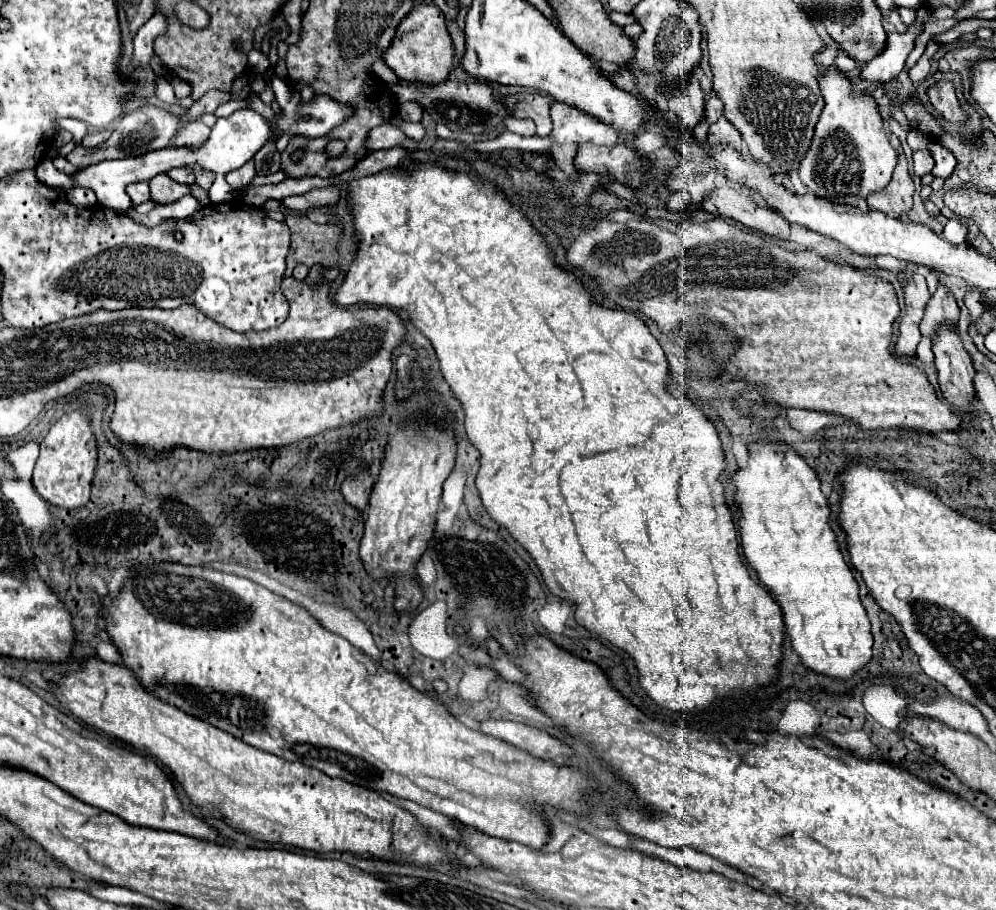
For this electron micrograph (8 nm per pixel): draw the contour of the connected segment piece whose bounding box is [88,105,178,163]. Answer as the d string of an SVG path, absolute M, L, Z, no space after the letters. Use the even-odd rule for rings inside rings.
M150 105L142 107L140 111L126 113L120 119L120 125L112 131L110 139L104 141L100 147L92 149L92 153L88 153L88 163L100 163L104 159L120 159L120 157L138 157L154 149L164 149L170 145L170 139L176 133L176 123L178 123L178 117Z

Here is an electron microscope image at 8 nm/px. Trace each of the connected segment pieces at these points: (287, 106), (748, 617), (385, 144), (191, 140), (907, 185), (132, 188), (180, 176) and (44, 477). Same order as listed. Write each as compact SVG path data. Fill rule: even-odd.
M270 70L267 73L276 93L276 101L284 109L284 117L278 119L278 133L290 131L290 135L322 137L350 115L348 107L342 107L326 95L316 95L310 103L302 105L298 91L290 89L284 79L276 77Z
M418 165L412 171L384 169L372 177L350 181L350 205L360 239L360 253L352 261L336 293L336 303L344 307L360 303L398 309L404 309L404 305L416 307L412 321L432 341L442 375L454 397L462 403L466 435L480 451L476 489L480 491L482 503L490 517L530 553L548 591L576 605L574 619L578 625L620 647L634 659L640 687L664 709L702 711L726 699L732 691L756 691L770 685L778 677L782 663L782 609L766 587L750 579L738 553L738 533L720 481L726 473L726 457L718 433L690 399L674 397L666 391L668 361L646 323L638 315L610 311L592 303L580 281L554 265L550 249L526 217L518 213L496 187L478 183L466 173L454 173L432 165Z
M382 125L370 131L368 139L368 149L370 151L380 151L380 149L390 149L390 147L404 147L408 153L416 151L416 141L406 137L398 127L394 125Z
M194 121L178 131L174 145L202 145L206 137L210 137L210 129L204 123Z
M894 133L890 135L890 145L894 145L894 149L900 153L898 165L892 173L892 181L882 193L872 193L866 199L866 203L868 203L868 209L878 209L882 213L890 213L892 217L908 217L914 201L912 199L914 183L908 171L908 161L904 159L904 153L900 147L900 139Z
M138 181L138 183L128 185L126 193L128 193L128 197L132 199L132 207L136 207L136 205L140 205L140 203L146 203L146 201L150 199L148 191L150 191L150 189L148 189L148 183L146 183L146 181Z
M178 167L178 169L170 169L168 177L174 181L180 181L184 185L194 185L194 171L190 167Z
M72 411L62 415L40 443L40 457L34 467L34 489L50 505L76 509L88 503L90 483L96 471L96 439L90 429L88 411Z

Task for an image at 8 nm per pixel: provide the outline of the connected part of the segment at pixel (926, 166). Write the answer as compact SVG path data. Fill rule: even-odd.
M922 149L922 151L916 151L916 153L914 153L914 165L912 165L914 175L924 177L926 173L932 171L932 167L934 167L934 159L932 159L932 155L928 153L928 149Z

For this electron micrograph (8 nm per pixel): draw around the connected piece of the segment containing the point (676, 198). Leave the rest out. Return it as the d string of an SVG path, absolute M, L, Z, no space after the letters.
M674 191L674 195L668 201L668 209L684 213L690 209L690 193L688 191Z

